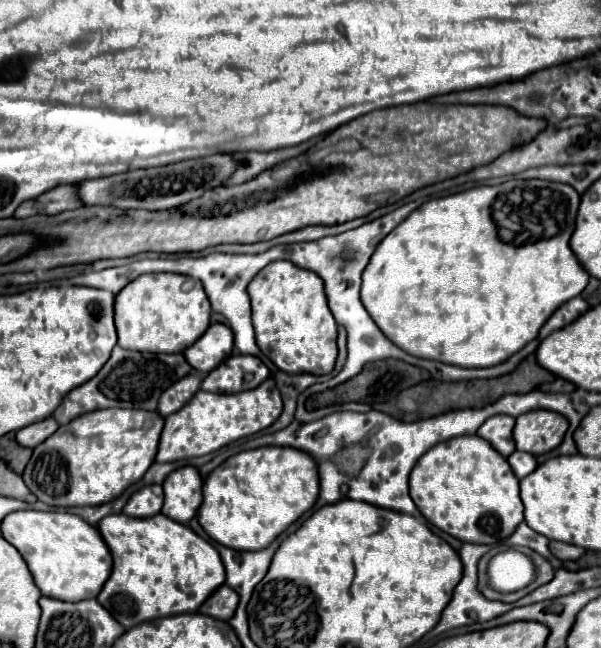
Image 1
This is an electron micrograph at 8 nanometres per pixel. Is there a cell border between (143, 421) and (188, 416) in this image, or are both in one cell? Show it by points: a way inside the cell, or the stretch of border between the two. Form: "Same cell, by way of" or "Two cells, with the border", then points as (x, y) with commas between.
Two cells, with the border (155, 461), (160, 436), (165, 424), (165, 417)

